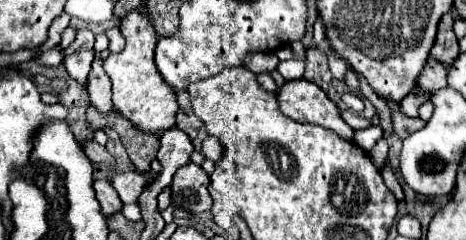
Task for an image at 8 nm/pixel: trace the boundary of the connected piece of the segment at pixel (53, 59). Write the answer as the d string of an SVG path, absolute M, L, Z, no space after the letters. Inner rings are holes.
M55 46L53 50L41 54L37 60L39 60L41 64L45 64L45 66L59 66L59 64L63 62L63 48L61 48L61 46Z

